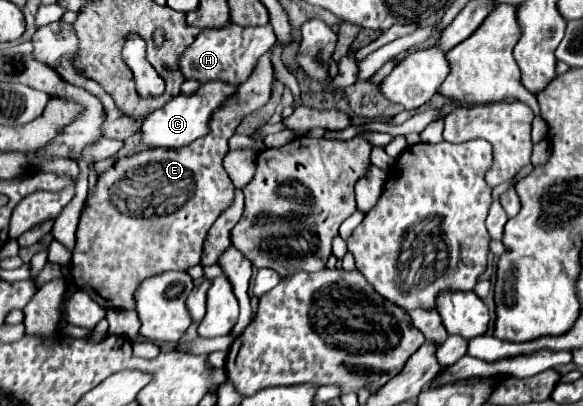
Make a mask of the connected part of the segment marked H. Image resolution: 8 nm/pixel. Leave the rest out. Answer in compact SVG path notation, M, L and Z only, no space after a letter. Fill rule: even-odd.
M227 25L221 29L203 29L197 39L183 51L179 59L179 67L185 79L199 81L201 85L209 81L223 81L233 83L239 87L243 81L249 79L257 59L267 53L277 43L271 25L263 27L241 27L241 25Z

